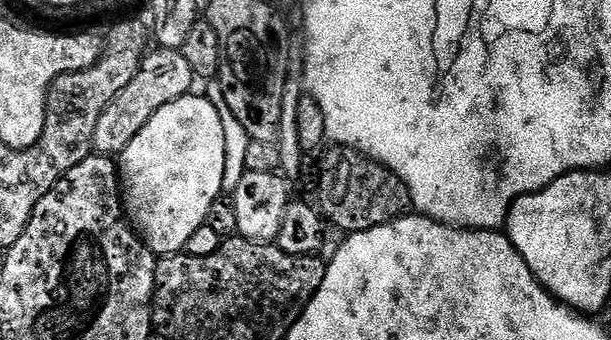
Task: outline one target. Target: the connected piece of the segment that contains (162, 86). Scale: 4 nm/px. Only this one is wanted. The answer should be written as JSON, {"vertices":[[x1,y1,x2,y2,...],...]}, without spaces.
{"vertices":[[161,46,155,49,155,52,154,49,147,51,132,82,128,82,128,86,120,90,118,97,104,110,94,131,94,146,99,153,121,154,128,142,132,142,136,134,146,128,156,110,168,106,168,102,176,102,181,96,191,95,193,88,190,87,196,83,196,77,182,51]]}

